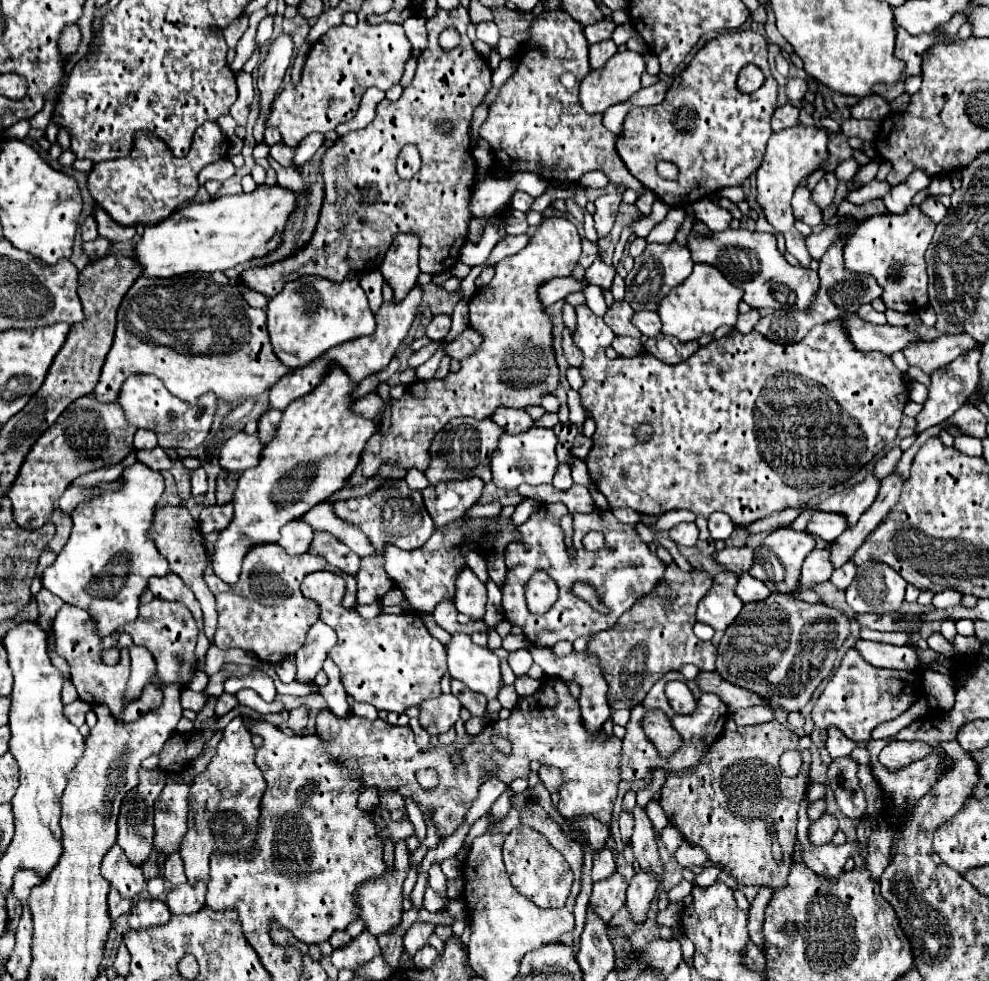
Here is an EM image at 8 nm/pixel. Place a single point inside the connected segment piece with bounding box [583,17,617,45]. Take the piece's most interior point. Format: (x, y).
(603, 30)

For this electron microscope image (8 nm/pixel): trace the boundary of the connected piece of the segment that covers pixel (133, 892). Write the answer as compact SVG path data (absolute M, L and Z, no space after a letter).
M113 845L113 849L107 853L107 857L103 859L101 865L101 873L103 877L115 887L119 889L119 893L123 897L137 897L139 891L145 885L143 873L139 867L133 867L127 857L123 857L123 849L119 845Z

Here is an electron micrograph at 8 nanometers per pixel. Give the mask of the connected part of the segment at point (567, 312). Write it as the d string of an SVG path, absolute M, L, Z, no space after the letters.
M571 305L563 307L563 321L565 321L569 333L573 335L577 331L577 313L575 313L575 307L571 307Z

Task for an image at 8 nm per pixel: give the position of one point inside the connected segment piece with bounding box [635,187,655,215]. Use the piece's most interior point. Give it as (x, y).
(646, 199)

